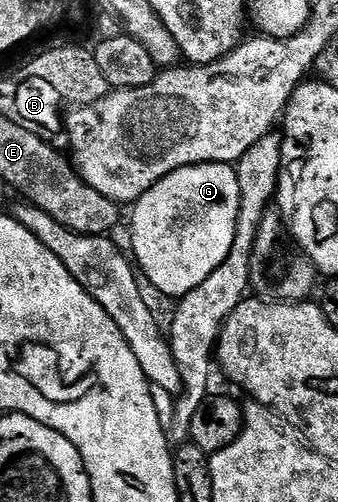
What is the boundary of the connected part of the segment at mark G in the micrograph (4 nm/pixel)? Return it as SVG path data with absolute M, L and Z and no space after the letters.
M230 163L194 164L185 166L165 178L161 178L133 205L131 216L131 248L140 273L159 292L182 298L189 290L197 290L233 250L233 238L237 234L237 214L241 210L241 186Z

